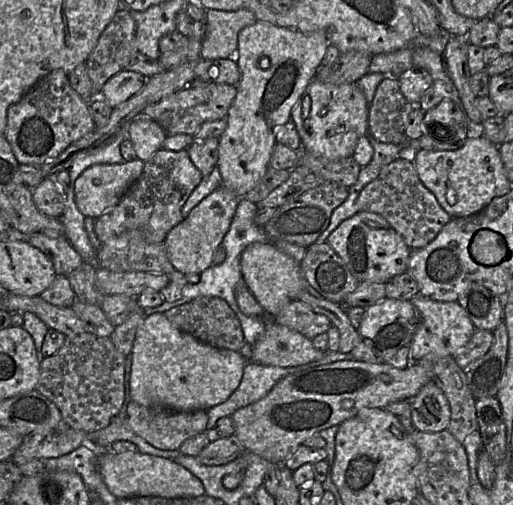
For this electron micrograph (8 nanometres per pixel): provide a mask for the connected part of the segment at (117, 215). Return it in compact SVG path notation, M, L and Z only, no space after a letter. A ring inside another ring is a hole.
M159 149L144 162L141 175L118 204L95 219L94 230L98 240L103 243L124 231L139 229L143 231L147 241L164 242L168 232L183 220L182 208L202 178L186 149L180 151Z

